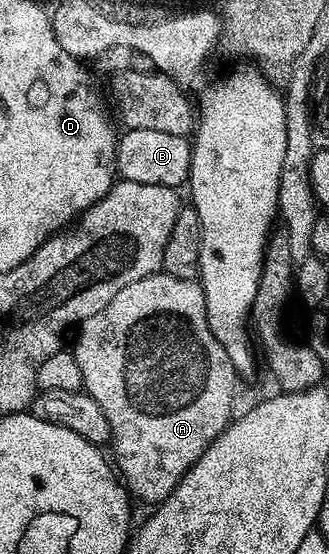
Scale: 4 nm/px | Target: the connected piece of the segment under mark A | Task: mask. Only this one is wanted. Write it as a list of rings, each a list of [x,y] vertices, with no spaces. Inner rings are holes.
[[[163,270],[150,274],[146,278],[138,278],[138,282],[130,282],[130,286],[122,286],[114,298],[110,298],[110,306],[106,310],[98,310],[90,318],[86,318],[78,325],[76,336],[76,348],[74,355],[78,362],[78,370],[82,370],[84,379],[83,391],[102,406],[102,414],[108,416],[108,421],[112,423],[114,429],[114,439],[111,441],[110,448],[116,451],[114,464],[126,485],[127,491],[133,497],[136,496],[144,504],[155,506],[161,504],[171,492],[178,486],[178,482],[202,458],[202,454],[228,427],[233,419],[232,403],[236,400],[236,380],[238,373],[236,367],[230,362],[230,354],[222,350],[222,342],[214,338],[214,330],[210,330],[210,322],[206,318],[206,298],[204,297],[204,287],[201,286],[199,279],[187,280],[186,278],[174,278],[169,272]]]

